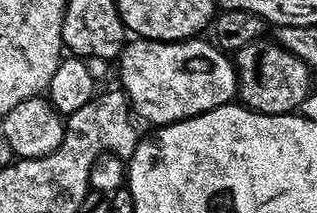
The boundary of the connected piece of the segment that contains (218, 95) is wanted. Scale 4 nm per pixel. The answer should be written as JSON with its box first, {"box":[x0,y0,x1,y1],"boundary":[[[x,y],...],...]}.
{"box":[119,39,237,127],"boundary":[[[129,39],[126,40],[125,46],[121,48],[121,56],[119,58],[121,64],[121,81],[120,88],[124,89],[130,106],[138,118],[141,117],[145,121],[150,121],[150,126],[160,127],[170,125],[173,121],[182,121],[188,117],[194,117],[200,113],[211,111],[220,105],[228,105],[237,97],[237,67],[236,64],[226,54],[222,53],[212,40],[209,39],[190,39],[188,41],[147,41],[144,39]]]}

